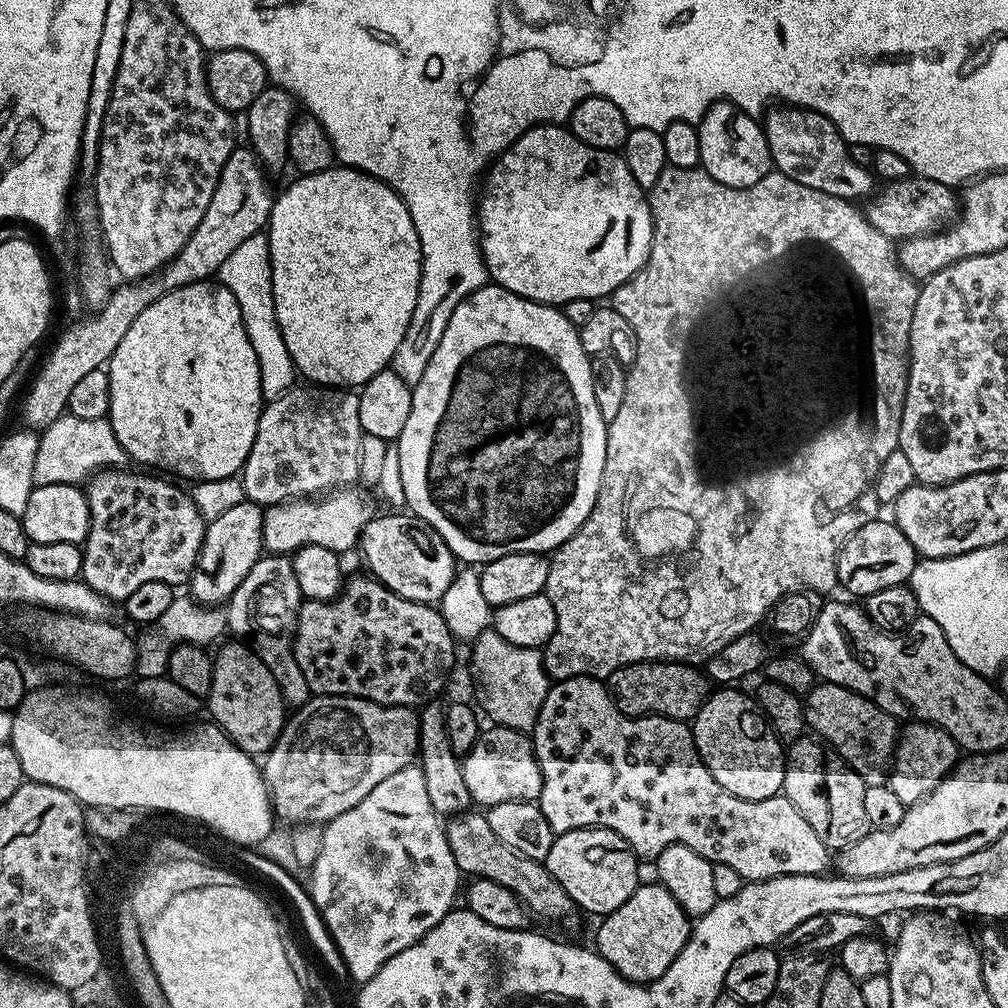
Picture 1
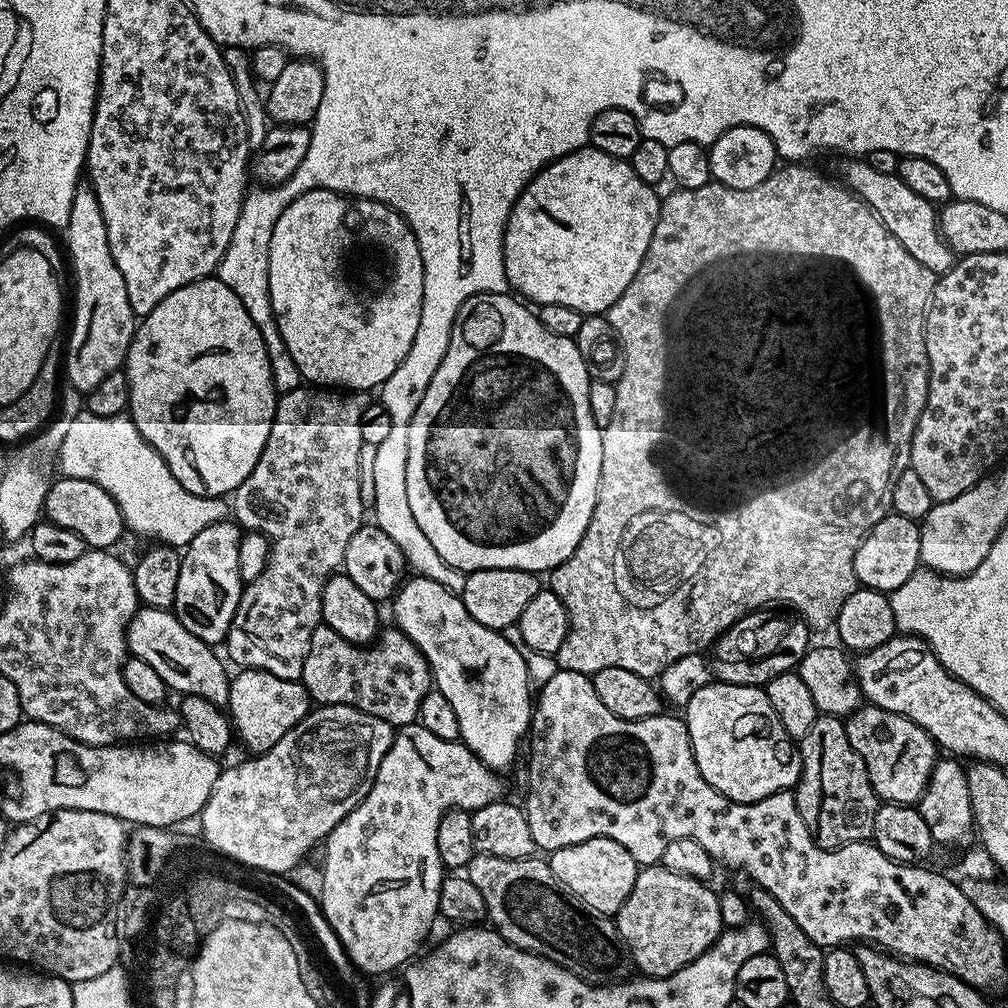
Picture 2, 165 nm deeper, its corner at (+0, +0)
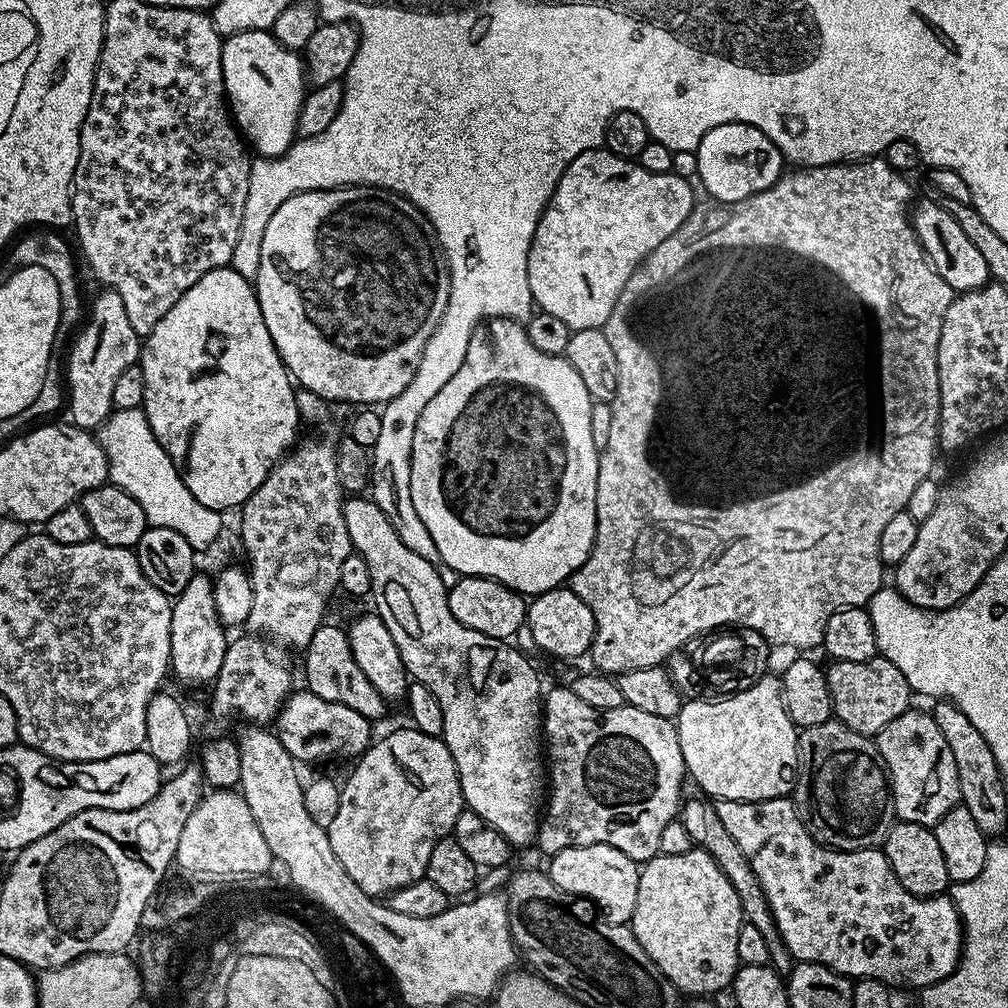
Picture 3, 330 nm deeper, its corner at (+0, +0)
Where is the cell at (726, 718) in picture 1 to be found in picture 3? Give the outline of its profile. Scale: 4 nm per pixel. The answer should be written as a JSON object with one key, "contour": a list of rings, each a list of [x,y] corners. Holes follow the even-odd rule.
{"contour":[[[766,674],[746,690],[716,698],[720,700],[704,699],[692,698],[681,703],[680,712],[674,719],[687,775],[701,788],[699,791],[705,797],[716,800],[773,800],[779,796],[787,797],[795,789],[800,767],[796,749],[798,729],[786,714],[779,679]]]}

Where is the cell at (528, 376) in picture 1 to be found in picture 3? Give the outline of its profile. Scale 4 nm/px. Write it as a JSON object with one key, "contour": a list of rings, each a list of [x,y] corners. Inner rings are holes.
{"contour":[[[493,318],[478,325],[466,346],[466,358],[462,358],[462,366],[454,378],[450,378],[450,382],[446,382],[446,386],[442,386],[442,390],[430,398],[430,403],[426,405],[426,410],[422,410],[414,426],[410,498],[414,510],[418,510],[418,518],[422,518],[426,530],[430,530],[430,538],[434,538],[434,546],[438,546],[438,554],[443,563],[449,564],[460,576],[485,576],[528,598],[561,587],[572,573],[580,569],[596,537],[596,483],[600,452],[590,435],[590,410],[593,403],[592,395],[586,390],[582,378],[578,378],[578,370],[574,370],[574,366],[570,366],[563,355],[538,350],[530,342],[523,323]]]}

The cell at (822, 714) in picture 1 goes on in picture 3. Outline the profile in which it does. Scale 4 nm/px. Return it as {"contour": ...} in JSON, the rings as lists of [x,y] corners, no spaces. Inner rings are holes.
{"contour":[[[909,710],[898,714],[898,718],[894,718],[894,722],[890,722],[890,726],[883,728],[874,739],[876,749],[884,759],[890,781],[892,806],[900,820],[932,828],[951,808],[961,803],[958,766],[954,766],[954,754],[950,751],[950,745],[942,735],[942,730],[938,730],[938,722],[934,722],[934,718],[927,711]]]}

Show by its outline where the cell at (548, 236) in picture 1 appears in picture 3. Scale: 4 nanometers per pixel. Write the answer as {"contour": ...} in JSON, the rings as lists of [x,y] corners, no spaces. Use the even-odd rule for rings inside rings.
{"contour":[[[603,146],[578,154],[578,158],[574,158],[574,162],[570,162],[570,166],[566,166],[566,170],[562,174],[550,202],[545,206],[544,212],[540,216],[538,226],[534,230],[534,238],[528,255],[528,281],[530,282],[535,307],[541,312],[554,315],[571,330],[603,328],[605,322],[610,318],[610,310],[616,305],[618,294],[622,294],[630,274],[634,274],[637,266],[643,264],[644,259],[658,246],[662,246],[662,242],[666,242],[666,238],[670,238],[670,234],[674,234],[678,230],[678,226],[682,226],[682,222],[686,222],[686,218],[694,207],[690,185],[692,184],[687,179],[676,176],[673,171],[666,174],[650,174],[650,170],[643,168],[636,160],[622,158],[618,154],[609,152]]]}

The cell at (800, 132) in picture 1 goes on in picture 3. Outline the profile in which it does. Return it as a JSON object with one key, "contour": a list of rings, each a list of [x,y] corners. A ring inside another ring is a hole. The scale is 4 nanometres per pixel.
{"contour":[[[935,199],[915,201],[910,212],[912,229],[916,232],[916,240],[922,246],[928,263],[937,274],[951,286],[953,293],[972,292],[989,283],[988,267],[982,254],[975,248],[974,242],[966,238],[959,228],[958,222]]]}

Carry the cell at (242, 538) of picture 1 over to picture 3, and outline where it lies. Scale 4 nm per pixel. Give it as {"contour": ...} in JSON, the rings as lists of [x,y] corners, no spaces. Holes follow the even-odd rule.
{"contour":[[[197,574],[192,581],[182,590],[182,594],[175,597],[172,605],[172,617],[170,618],[170,672],[177,676],[184,684],[204,684],[215,681],[218,670],[222,670],[222,658],[226,658],[229,637],[224,637],[225,625],[220,623],[218,610],[214,606],[214,590],[212,580],[207,575]]]}

